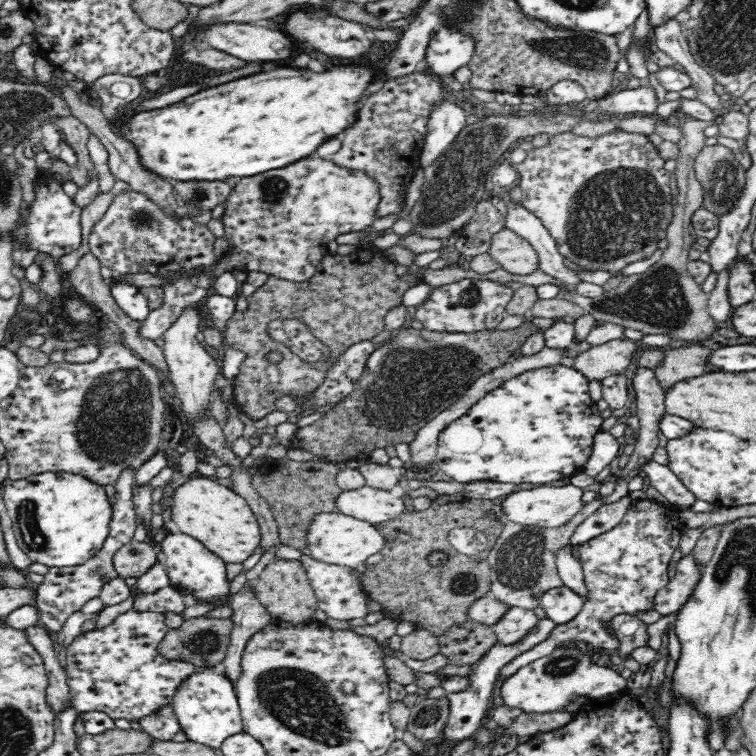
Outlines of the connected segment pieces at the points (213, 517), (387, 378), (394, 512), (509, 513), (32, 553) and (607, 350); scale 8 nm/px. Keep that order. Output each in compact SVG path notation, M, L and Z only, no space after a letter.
M205 476L191 478L175 487L168 506L172 522L178 526L178 532L201 542L226 564L244 562L260 545L259 523L246 504L245 498L242 498L235 490L217 483L215 478Z
M532 322L504 332L492 330L478 333L440 333L426 329L414 330L409 326L399 329L391 336L390 342L377 346L368 355L366 368L359 382L344 401L333 405L326 414L310 425L297 430L298 446L323 463L344 462L352 457L369 454L375 448L396 447L402 443L410 446L419 430L430 419L450 408L478 378L506 364L510 354L519 349L526 338L535 332L536 326Z
M364 485L337 494L334 499L334 512L377 525L404 512L406 503L405 499L395 498L388 490Z
M568 483L562 486L538 486L532 490L517 490L507 494L500 502L501 513L514 524L538 526L540 528L560 528L568 524L584 506L582 494L585 489Z
M58 471L30 475L22 480L6 480L3 484L3 500L19 547L31 562L40 562L49 567L80 566L92 558L109 534L113 506L104 486L84 475Z
M614 340L580 352L569 358L564 365L582 373L588 383L601 383L606 378L623 374L634 356L635 349L635 342Z

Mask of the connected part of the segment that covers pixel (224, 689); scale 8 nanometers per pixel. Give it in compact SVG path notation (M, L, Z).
M212 668L195 670L178 687L171 702L178 717L181 730L191 741L221 748L226 737L243 731L241 708L235 692L235 685L226 673Z

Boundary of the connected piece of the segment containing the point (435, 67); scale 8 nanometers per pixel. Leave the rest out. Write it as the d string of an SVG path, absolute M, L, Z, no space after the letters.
M441 26L439 32L430 40L424 61L432 77L440 79L449 89L455 85L452 73L464 66L473 53L474 41L461 32Z

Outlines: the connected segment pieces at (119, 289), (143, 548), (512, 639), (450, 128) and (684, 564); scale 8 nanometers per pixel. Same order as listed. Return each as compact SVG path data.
M114 279L109 283L112 297L116 305L134 321L146 320L150 314L150 308L140 293L140 287L124 281Z
M132 540L114 553L113 567L117 576L122 579L126 579L128 576L139 578L156 560L156 552L149 541Z
M513 606L508 607L500 620L491 627L498 641L504 644L514 644L520 641L530 629L533 629L538 621L538 616L532 609Z
M448 101L434 108L428 120L426 142L419 155L422 168L430 168L454 144L456 136L466 126L466 118L462 107Z
M691 557L680 558L676 565L676 576L674 580L669 580L669 584L661 588L652 599L651 608L661 615L669 615L679 611L688 600L694 585L702 578L701 570L704 566L699 566Z

